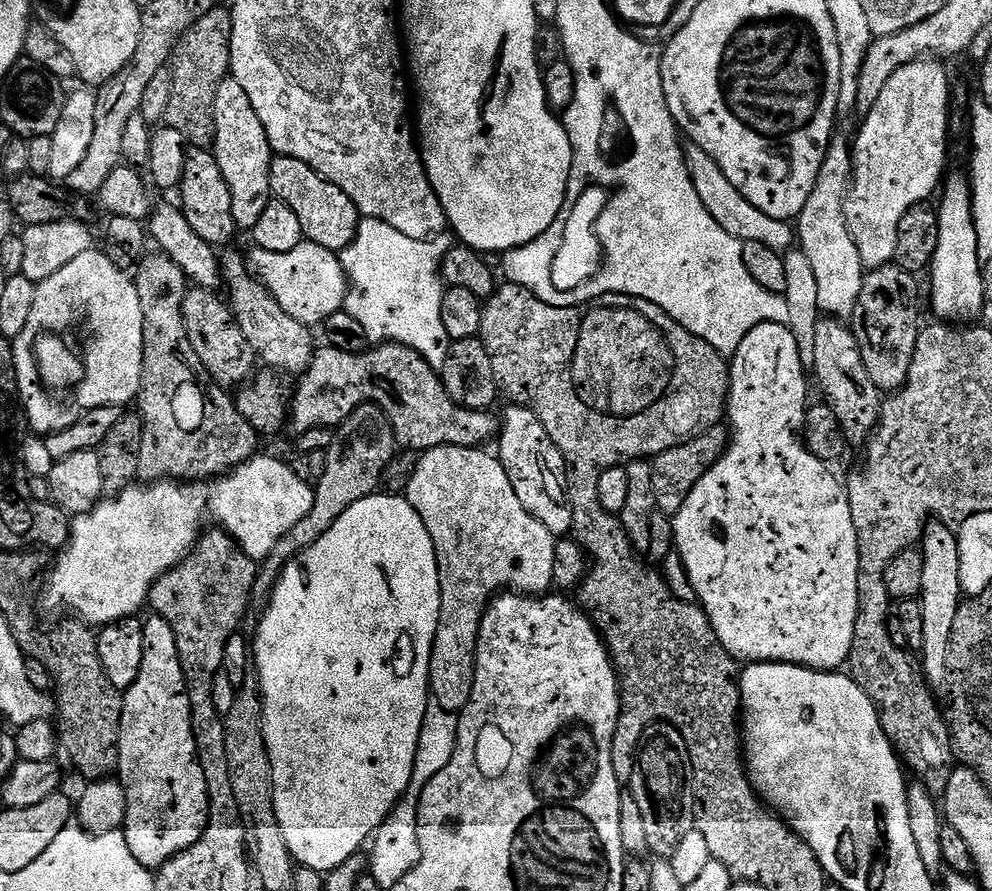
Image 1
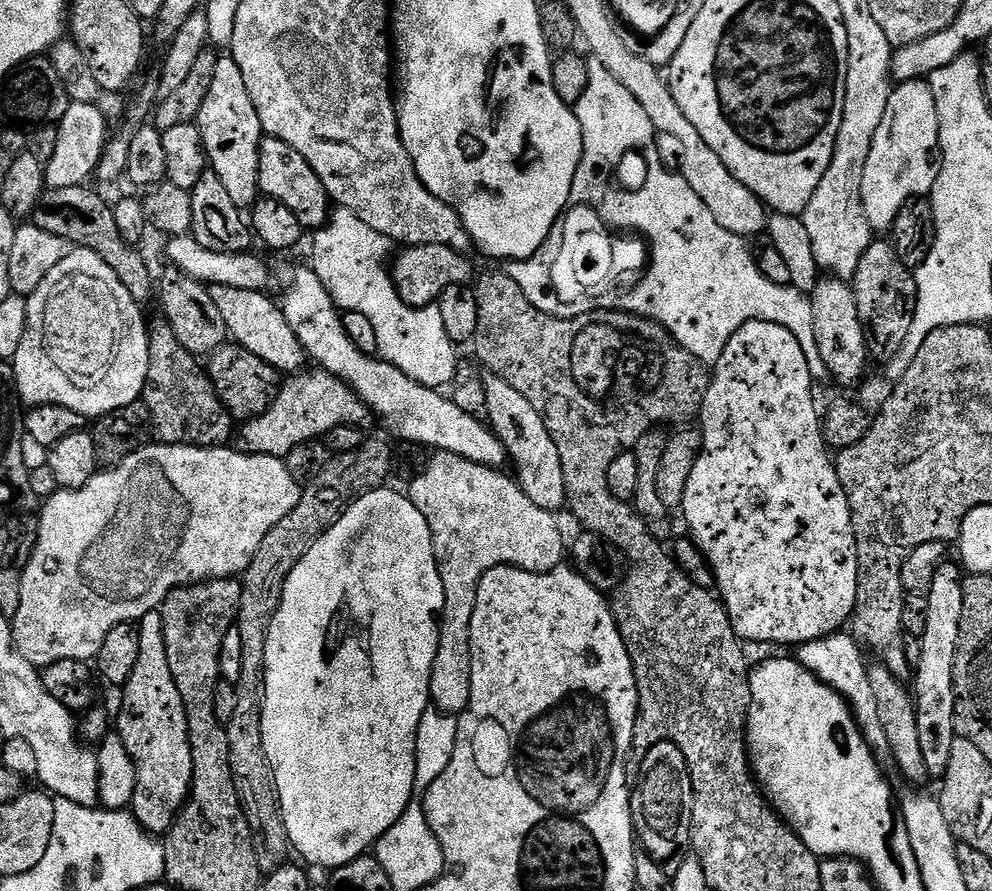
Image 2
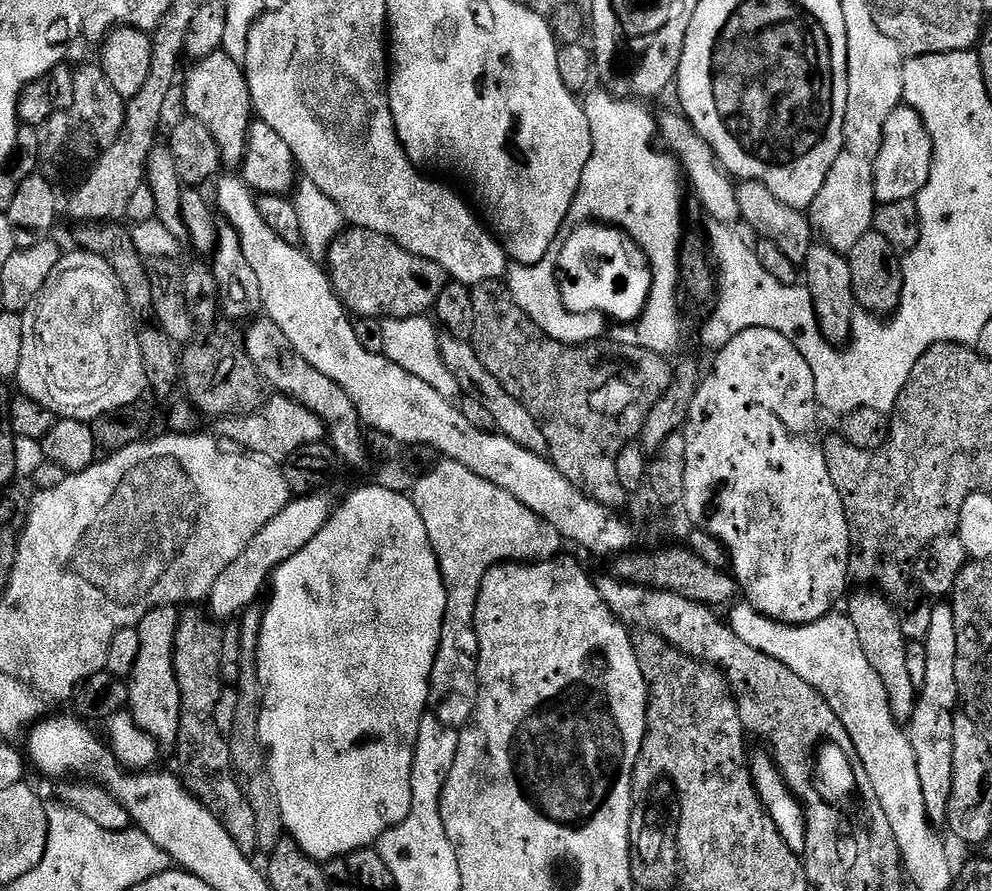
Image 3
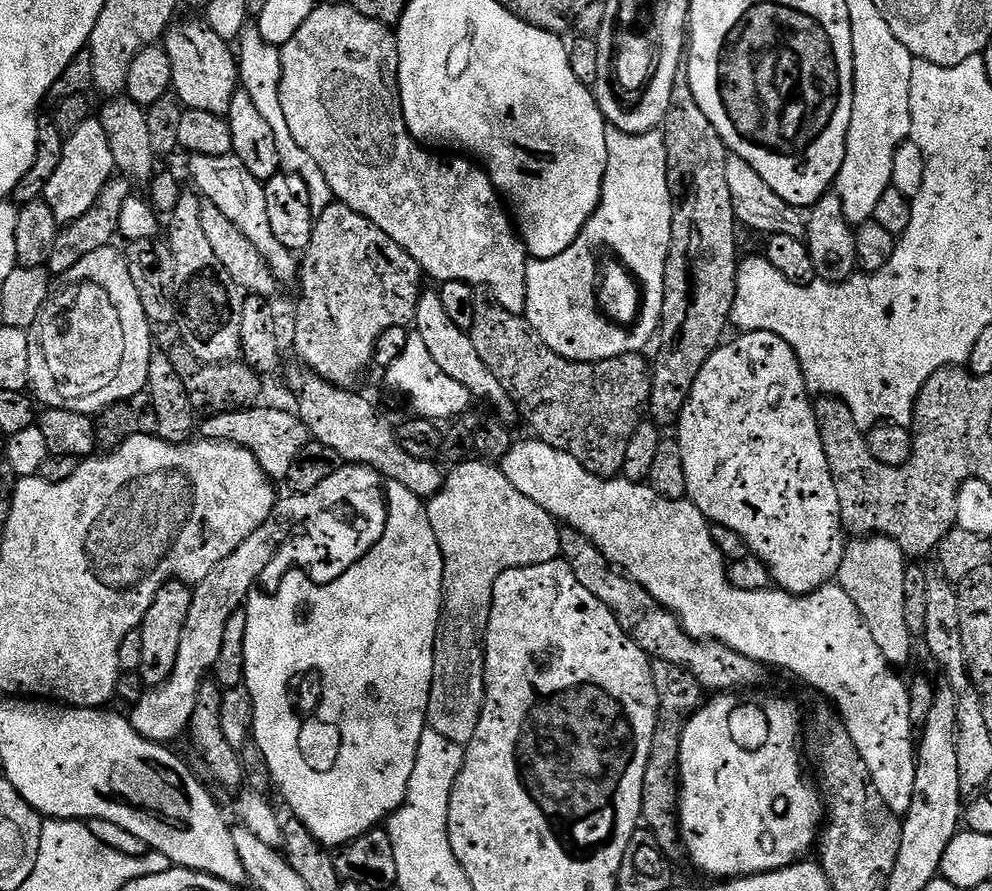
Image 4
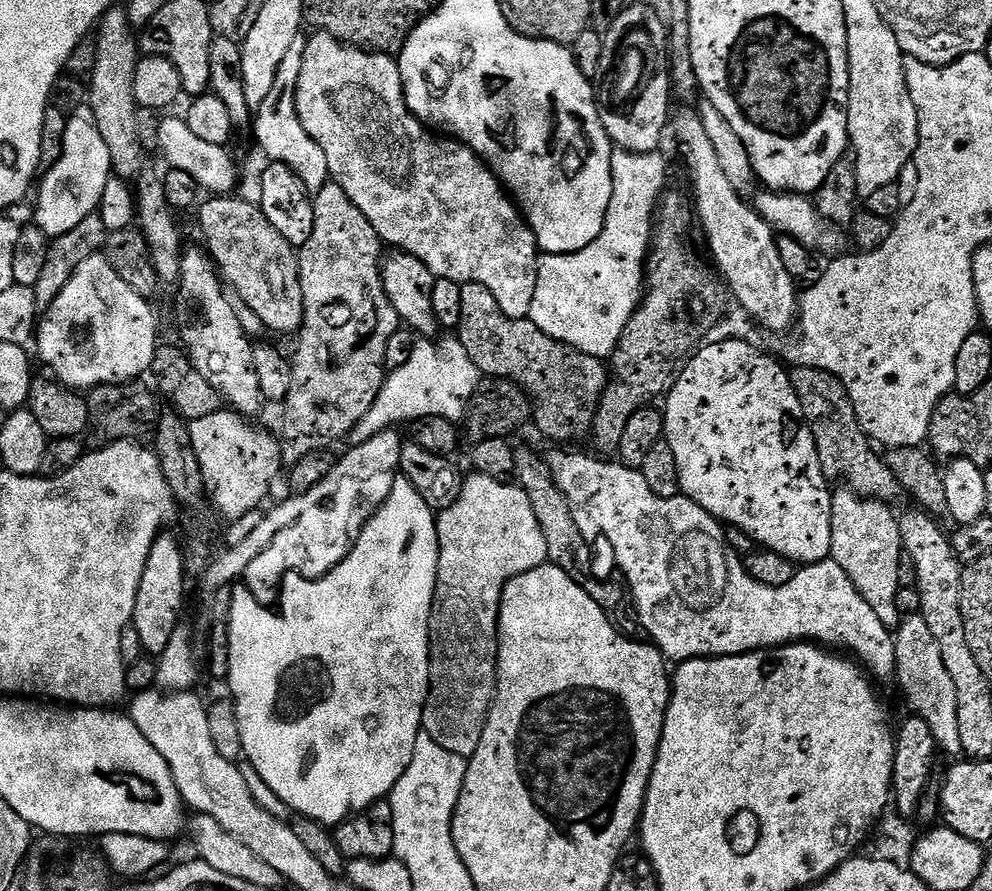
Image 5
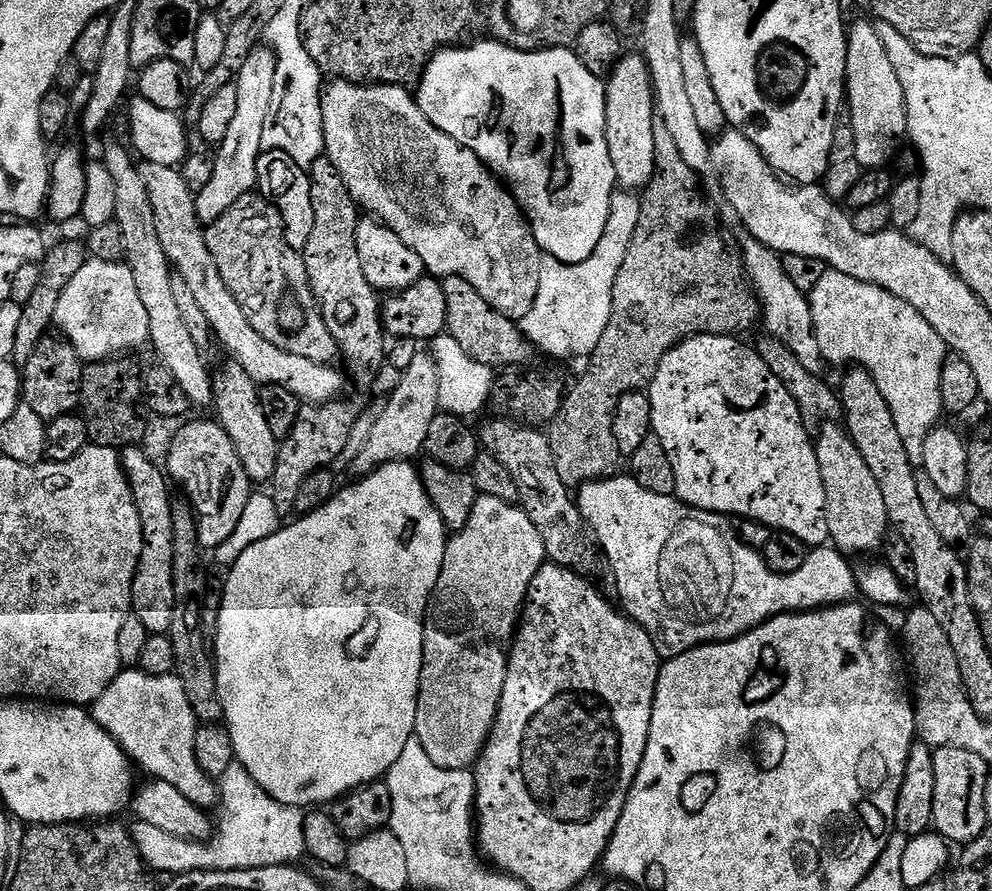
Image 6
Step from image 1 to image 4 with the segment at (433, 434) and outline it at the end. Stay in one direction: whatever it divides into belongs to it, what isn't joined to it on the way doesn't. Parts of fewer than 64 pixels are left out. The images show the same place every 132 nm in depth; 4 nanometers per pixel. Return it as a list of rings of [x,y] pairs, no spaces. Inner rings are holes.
[[[253,406],[244,408],[240,412],[227,412],[207,417],[199,425],[199,435],[206,440],[226,440],[229,444],[237,444],[239,448],[250,450],[250,454],[254,454],[258,466],[262,466],[269,480],[287,481],[294,458],[310,443],[308,428],[295,411],[283,412],[280,408],[260,407]]]

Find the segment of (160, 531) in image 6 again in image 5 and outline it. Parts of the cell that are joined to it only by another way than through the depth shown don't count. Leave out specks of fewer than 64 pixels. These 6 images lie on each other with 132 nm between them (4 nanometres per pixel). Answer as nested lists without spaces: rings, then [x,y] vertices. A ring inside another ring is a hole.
[[[165,530],[156,537],[150,550],[150,558],[146,562],[146,570],[142,572],[142,582],[138,588],[138,598],[134,602],[134,614],[131,627],[138,630],[138,638],[142,638],[142,646],[149,657],[157,658],[166,650],[176,627],[182,624],[180,615],[184,612],[184,549],[181,541],[176,541]]]

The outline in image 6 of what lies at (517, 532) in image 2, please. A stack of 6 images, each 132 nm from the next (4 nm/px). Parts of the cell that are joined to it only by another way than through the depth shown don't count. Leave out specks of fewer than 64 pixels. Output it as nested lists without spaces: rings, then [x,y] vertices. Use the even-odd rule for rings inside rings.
[[[477,495],[470,522],[448,541],[440,577],[424,614],[424,661],[415,739],[422,742],[434,766],[468,770],[483,754],[502,702],[514,637],[534,578],[545,563],[542,534],[523,507],[502,502],[502,498]]]

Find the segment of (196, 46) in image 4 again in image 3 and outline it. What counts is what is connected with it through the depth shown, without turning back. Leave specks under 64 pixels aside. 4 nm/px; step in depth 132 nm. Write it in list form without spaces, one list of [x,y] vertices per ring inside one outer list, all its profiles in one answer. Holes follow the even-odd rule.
[[[221,50],[195,61],[191,67],[188,77],[186,72],[182,80],[188,115],[191,119],[201,120],[214,134],[222,154],[223,167],[228,170],[239,169],[244,162],[248,131],[254,119],[250,86],[241,61],[235,56],[227,56]]]

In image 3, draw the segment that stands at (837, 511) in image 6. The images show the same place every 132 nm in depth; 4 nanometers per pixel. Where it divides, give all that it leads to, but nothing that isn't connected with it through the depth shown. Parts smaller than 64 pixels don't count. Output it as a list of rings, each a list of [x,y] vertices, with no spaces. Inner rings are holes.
[[[856,590],[847,597],[847,615],[852,617],[854,630],[858,630],[858,642],[862,642],[862,650],[866,650],[866,658],[870,666],[874,666],[886,692],[890,698],[890,710],[894,718],[901,722],[912,719],[918,691],[913,685],[906,663],[906,652],[909,640],[902,634],[902,622],[899,611],[894,607],[893,601],[879,590]]]

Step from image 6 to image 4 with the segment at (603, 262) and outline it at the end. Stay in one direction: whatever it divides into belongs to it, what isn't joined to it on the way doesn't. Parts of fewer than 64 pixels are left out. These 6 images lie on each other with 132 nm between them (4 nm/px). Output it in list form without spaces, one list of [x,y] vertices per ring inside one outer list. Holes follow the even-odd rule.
[[[610,130],[606,134],[606,150],[608,161],[600,191],[600,205],[596,207],[594,215],[586,222],[586,226],[582,226],[578,238],[574,238],[574,242],[570,242],[570,246],[562,250],[562,254],[549,260],[529,259],[526,266],[525,320],[554,354],[567,360],[576,360],[579,364],[609,360],[615,356],[624,356],[627,352],[643,353],[644,343],[651,336],[653,339],[657,335],[664,301],[664,271],[672,233],[672,199],[668,189],[664,133],[653,130],[643,132],[641,136],[631,136],[625,132]],[[596,248],[609,248],[617,256],[615,259],[635,277],[637,285],[642,289],[642,311],[630,330],[620,330],[624,332],[616,332],[613,336],[604,332],[597,340],[596,328],[592,324],[598,323],[602,316],[598,308],[592,305],[592,267],[596,264]]]

